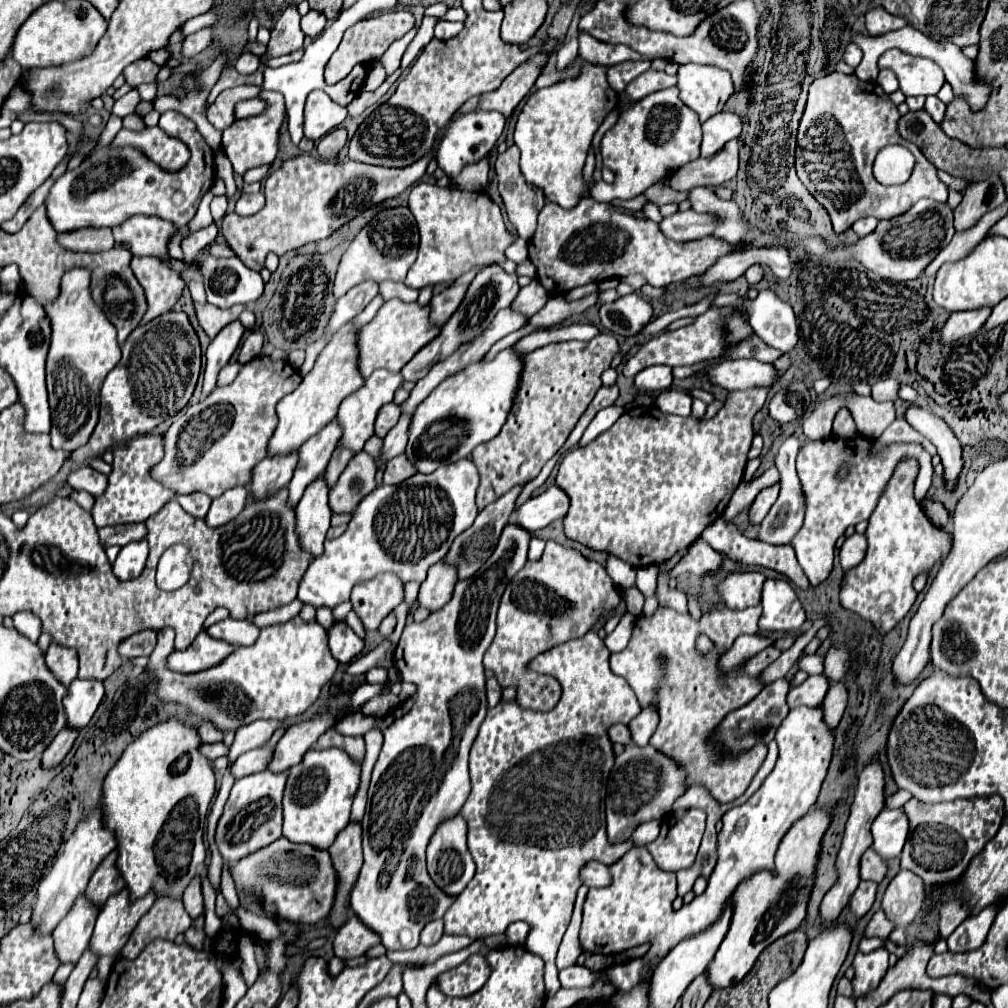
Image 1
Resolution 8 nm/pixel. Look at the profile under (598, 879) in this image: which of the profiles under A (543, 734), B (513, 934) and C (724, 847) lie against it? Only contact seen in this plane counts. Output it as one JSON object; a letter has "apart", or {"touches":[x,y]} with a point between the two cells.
{"A":{"touches":[586,863]},"B":"apart","C":{"touches":[605,885]}}

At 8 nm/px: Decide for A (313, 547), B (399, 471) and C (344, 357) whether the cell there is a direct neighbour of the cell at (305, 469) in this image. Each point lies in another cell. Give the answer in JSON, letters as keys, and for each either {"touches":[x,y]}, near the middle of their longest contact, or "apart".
{"A":{"touches":[305,489]},"B":"apart","C":{"touches":[315,434]}}

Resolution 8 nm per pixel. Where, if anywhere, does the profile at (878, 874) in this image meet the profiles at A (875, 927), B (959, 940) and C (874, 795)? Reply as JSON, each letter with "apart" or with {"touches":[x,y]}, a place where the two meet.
{"A":"apart","B":"apart","C":{"touches":[859,862]}}

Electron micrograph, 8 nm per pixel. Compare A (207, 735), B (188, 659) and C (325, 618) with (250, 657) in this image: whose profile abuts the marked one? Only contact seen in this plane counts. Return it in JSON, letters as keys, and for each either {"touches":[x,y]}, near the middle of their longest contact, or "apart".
{"A":{"touches":[214,725]},"B":{"touches":[204,668]},"C":{"touches":[321,625]}}

